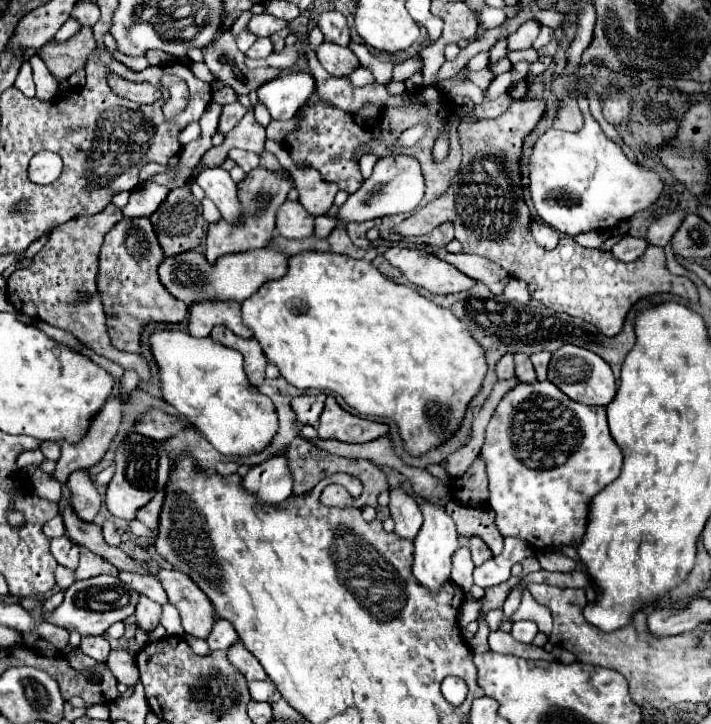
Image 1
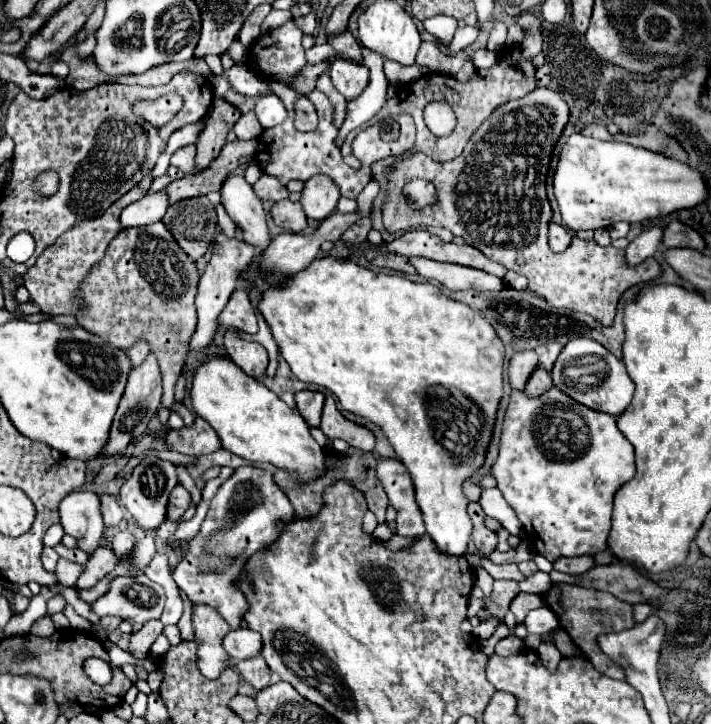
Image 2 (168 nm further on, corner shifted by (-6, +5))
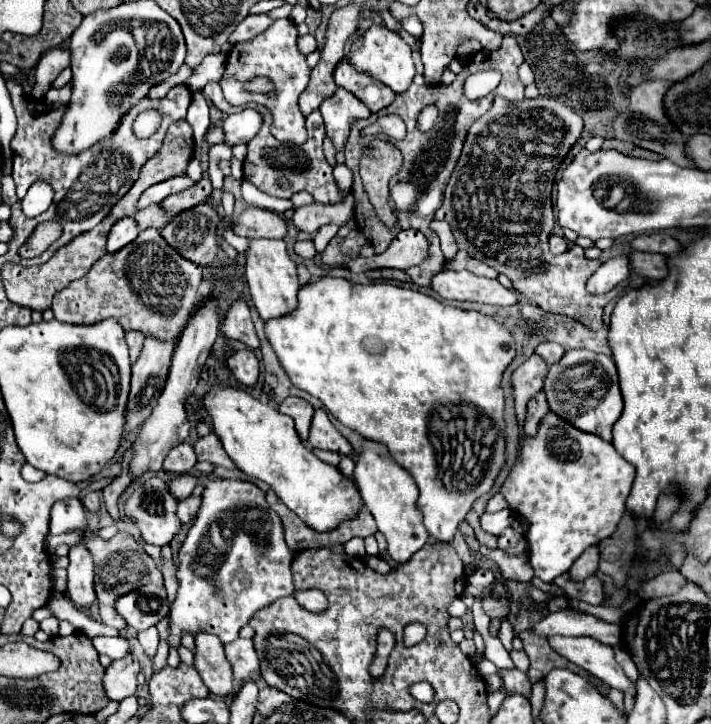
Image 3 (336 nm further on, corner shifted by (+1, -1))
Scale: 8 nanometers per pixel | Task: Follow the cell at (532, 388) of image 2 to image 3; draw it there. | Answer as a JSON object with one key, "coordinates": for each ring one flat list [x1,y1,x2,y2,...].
{"coordinates":[[544,392,536,394,530,404,528,404,528,418,526,418,526,426,524,426,524,432,526,436,534,436,536,430,538,430,538,422,550,412,548,408,548,402,546,402,546,396]]}

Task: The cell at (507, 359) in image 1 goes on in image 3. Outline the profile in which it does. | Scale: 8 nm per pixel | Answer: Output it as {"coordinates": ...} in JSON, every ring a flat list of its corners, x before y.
{"coordinates":[[532,354,512,374,518,426,524,426,524,422,526,422,526,406,528,406,530,398,534,398,534,394,538,394,544,388,546,374,548,374,548,366,546,366,546,362,542,362,542,358,538,354]]}

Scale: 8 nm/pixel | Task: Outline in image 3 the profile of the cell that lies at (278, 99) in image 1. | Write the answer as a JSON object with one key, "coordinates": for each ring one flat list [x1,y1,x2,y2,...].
{"coordinates":[[244,108,236,114,230,114,222,124,224,144,228,146,248,144,256,136,260,126,262,126,262,116,252,108]]}

